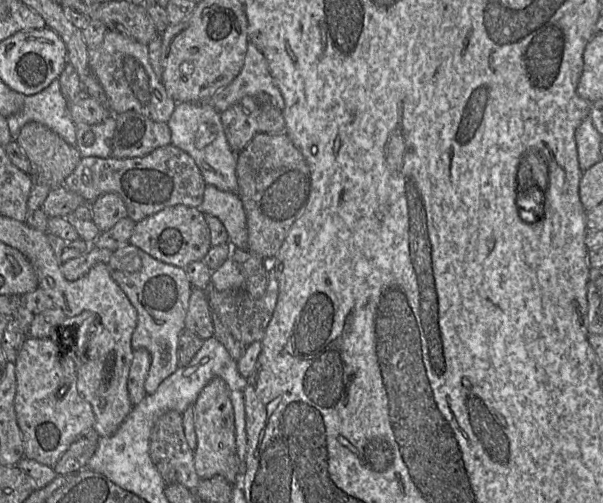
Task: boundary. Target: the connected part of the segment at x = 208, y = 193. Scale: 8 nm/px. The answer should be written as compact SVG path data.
M207 185L199 209L205 215L215 216L222 222L232 248L249 249L246 214L238 193Z

